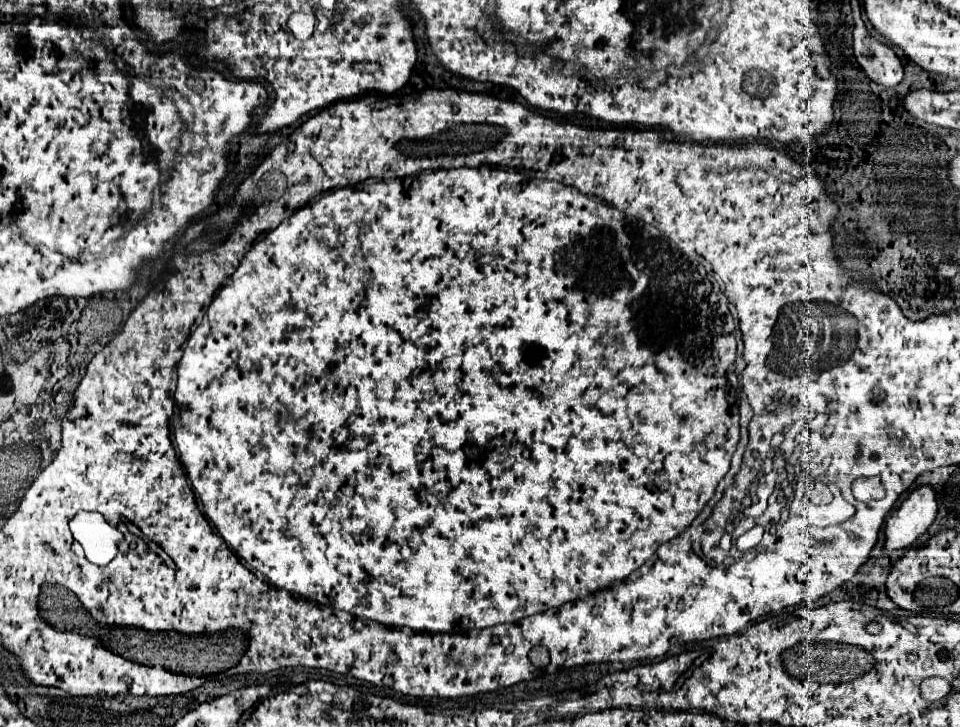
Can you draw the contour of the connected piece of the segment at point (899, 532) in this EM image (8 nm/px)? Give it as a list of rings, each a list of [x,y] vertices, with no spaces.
[[[932,486],[916,488],[898,508],[894,518],[886,522],[886,550],[908,548],[920,534],[924,534],[938,514],[936,490]]]

